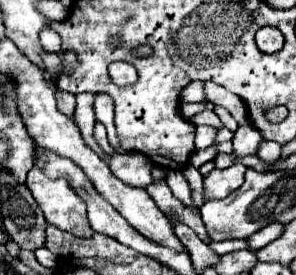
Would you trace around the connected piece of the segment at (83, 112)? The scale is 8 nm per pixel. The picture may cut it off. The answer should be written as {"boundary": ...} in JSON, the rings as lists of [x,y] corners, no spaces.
{"boundary":[[[79,93],[77,95],[77,109],[75,109],[75,123],[81,129],[81,135],[85,143],[103,159],[107,157],[105,151],[99,147],[99,143],[93,137],[93,127],[95,127],[95,115],[93,115],[93,103],[95,103],[95,93]]]}

